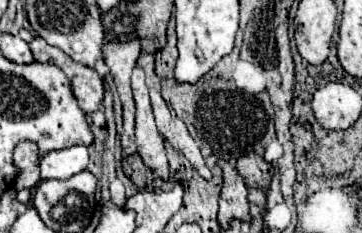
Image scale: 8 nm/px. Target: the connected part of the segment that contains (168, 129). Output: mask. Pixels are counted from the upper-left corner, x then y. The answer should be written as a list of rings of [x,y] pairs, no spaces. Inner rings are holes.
[[[141,54],[137,60],[137,66],[143,68],[143,72],[147,74],[147,88],[151,94],[151,106],[153,106],[153,114],[155,114],[155,122],[159,132],[163,134],[163,138],[181,154],[185,154],[185,158],[193,164],[193,168],[205,178],[211,178],[211,172],[205,166],[205,160],[201,156],[201,150],[197,148],[195,140],[189,136],[185,122],[179,120],[175,116],[175,112],[165,104],[165,100],[161,98],[161,86],[159,86],[159,78],[155,76],[155,66],[153,66],[153,54]]]

